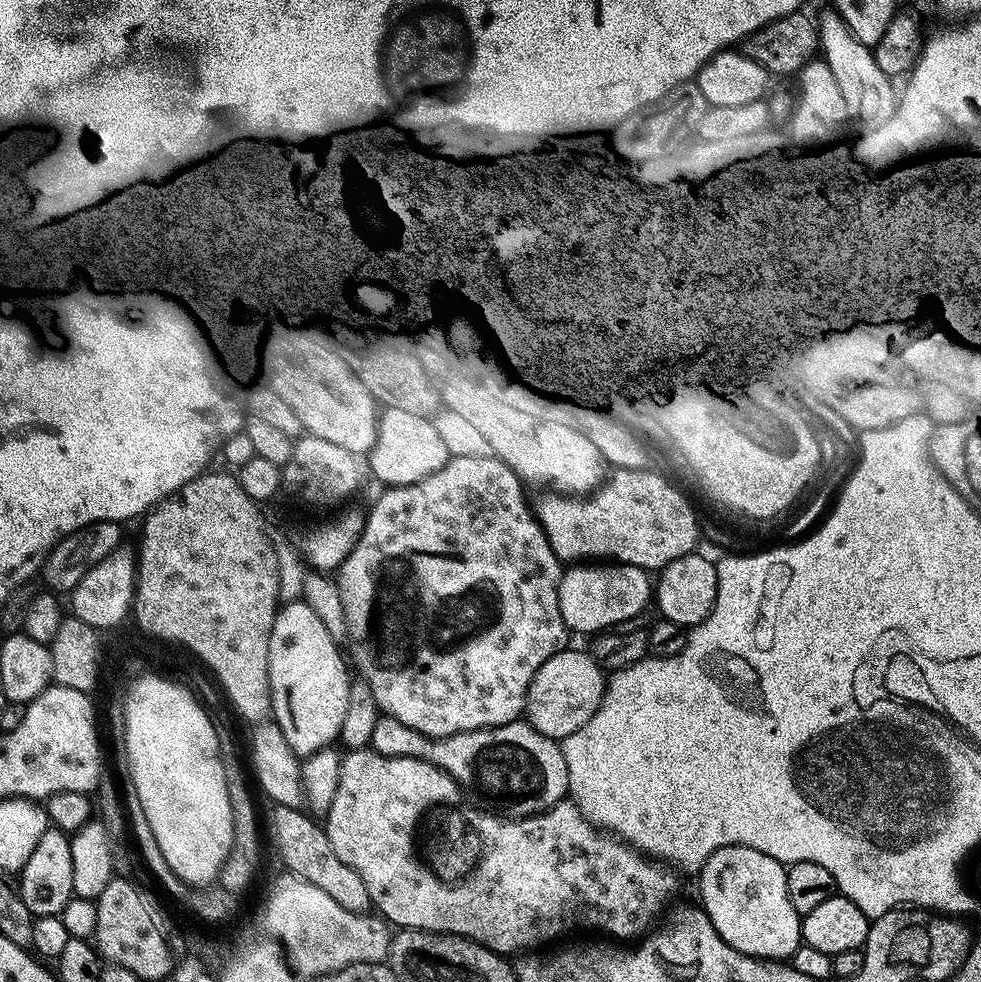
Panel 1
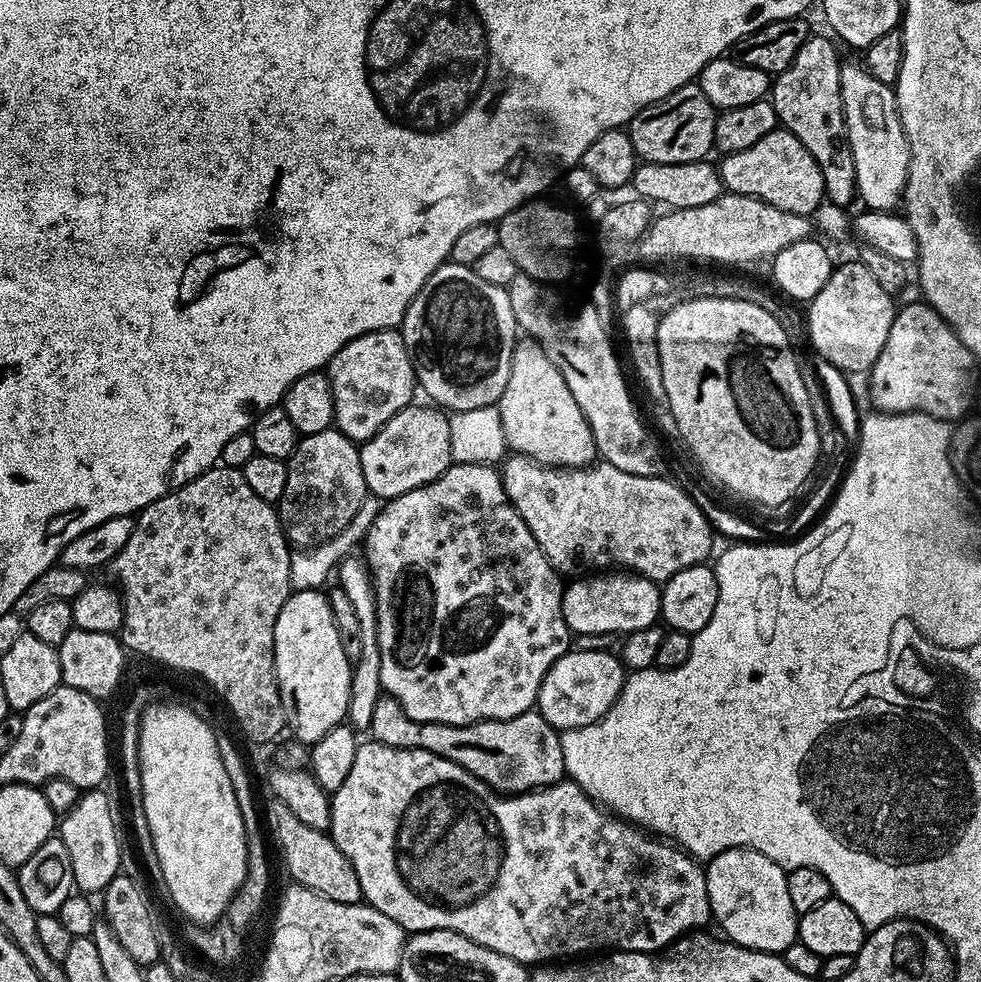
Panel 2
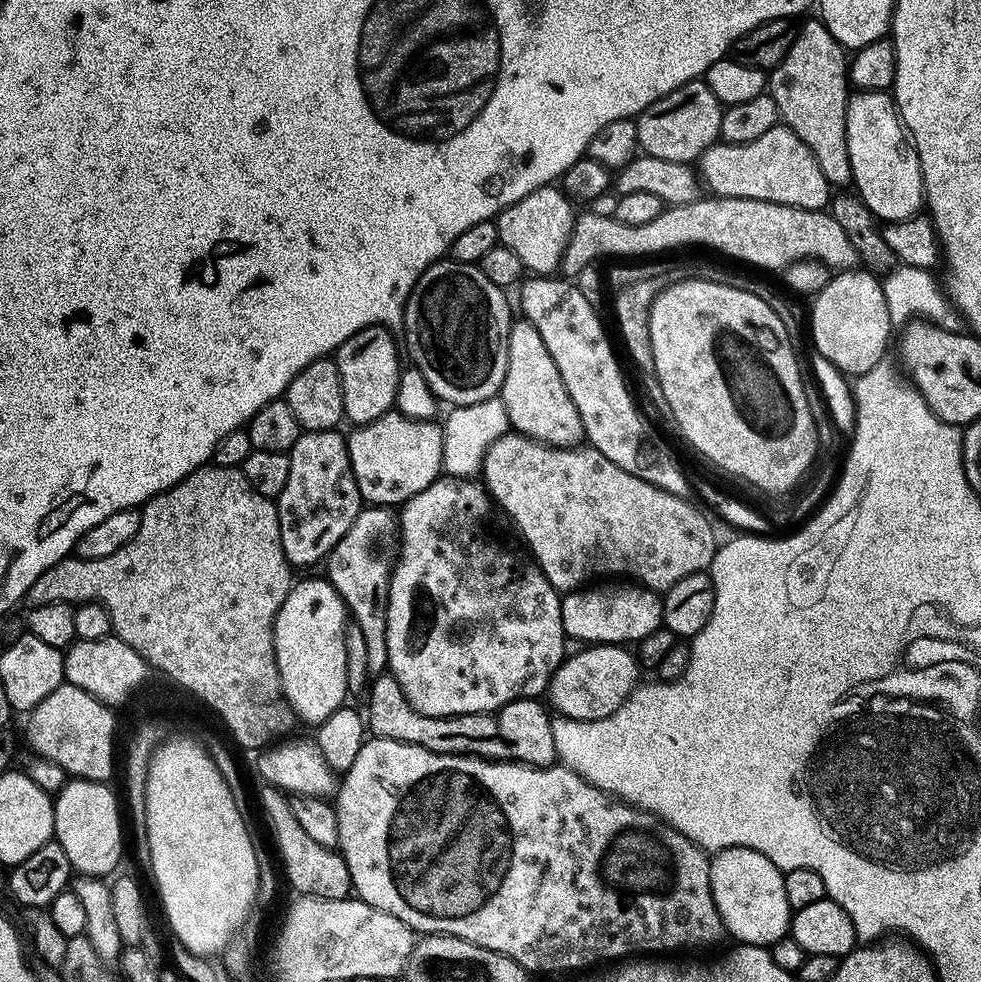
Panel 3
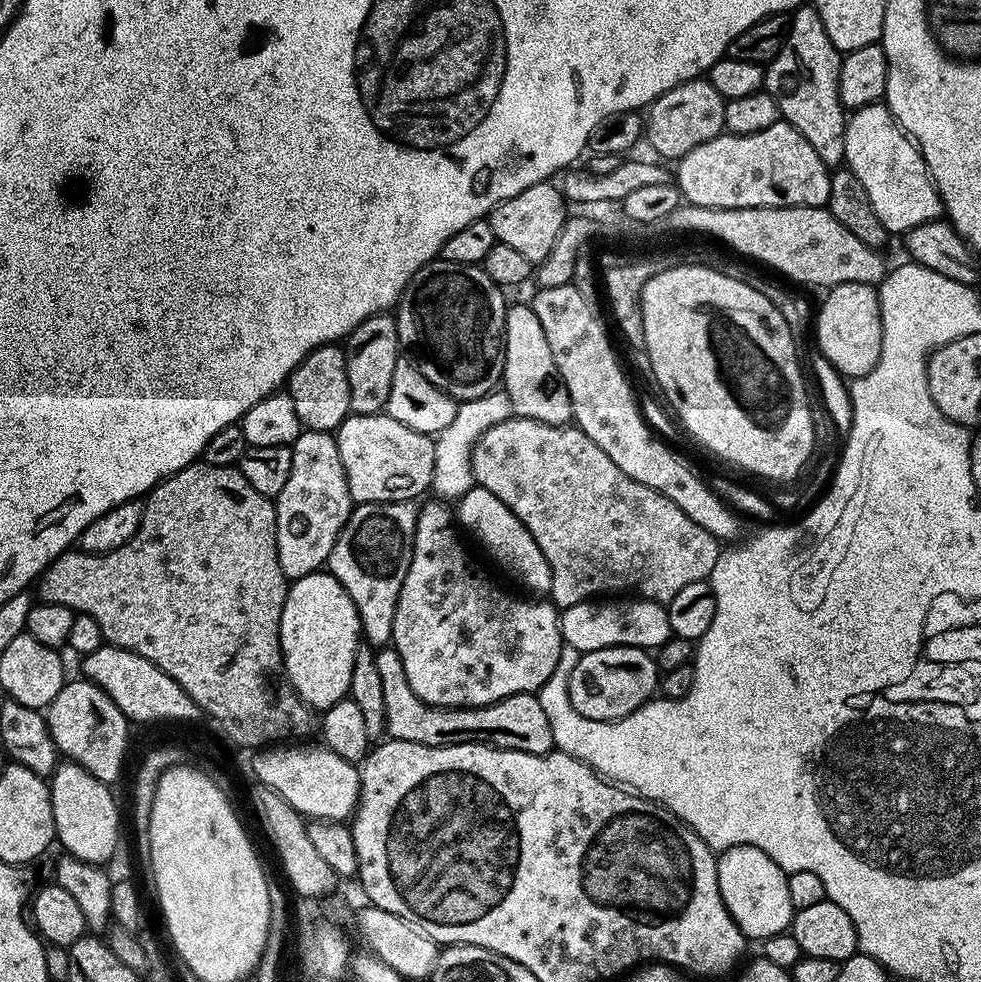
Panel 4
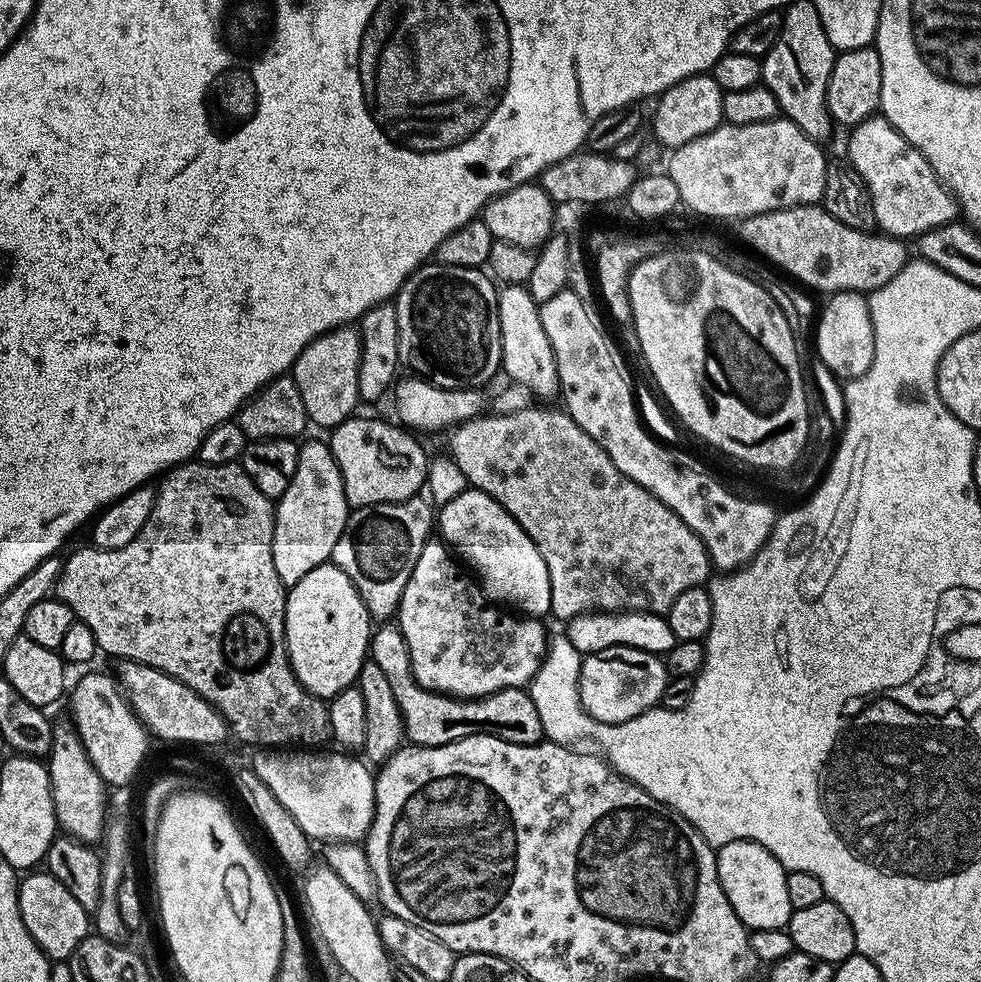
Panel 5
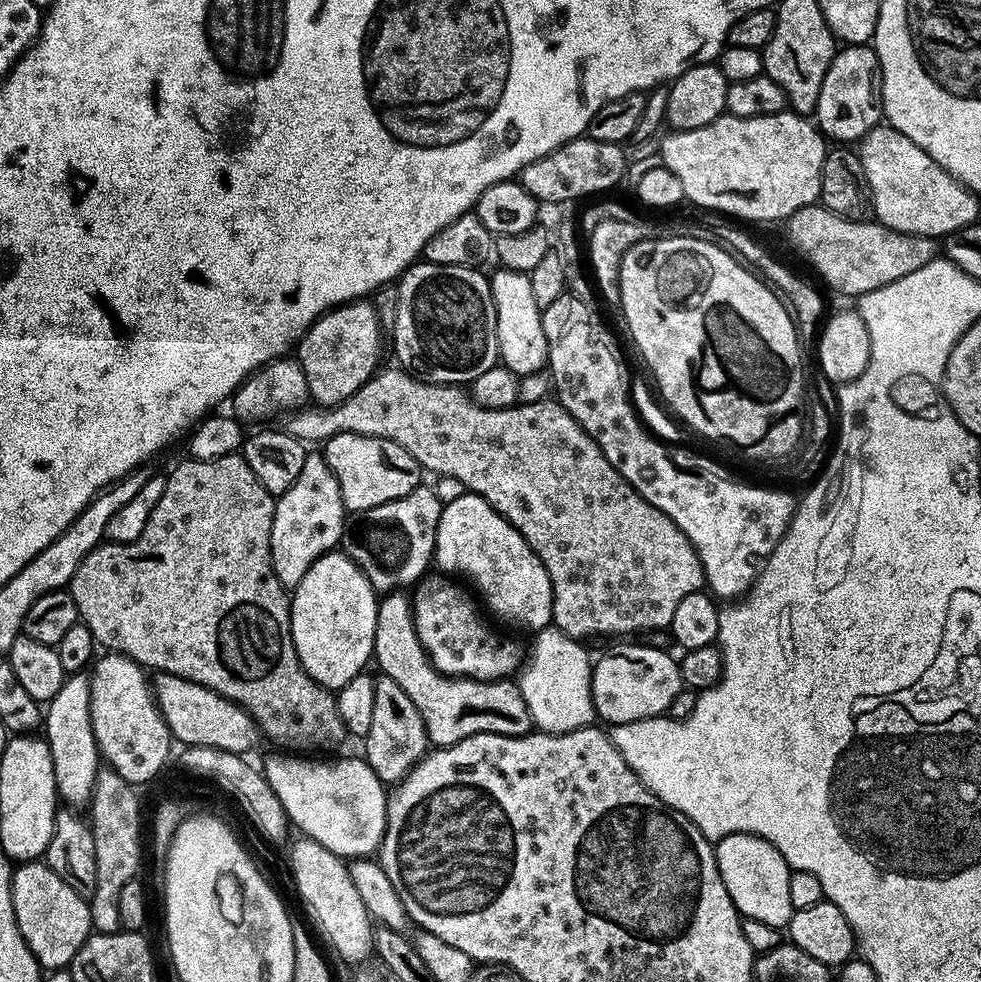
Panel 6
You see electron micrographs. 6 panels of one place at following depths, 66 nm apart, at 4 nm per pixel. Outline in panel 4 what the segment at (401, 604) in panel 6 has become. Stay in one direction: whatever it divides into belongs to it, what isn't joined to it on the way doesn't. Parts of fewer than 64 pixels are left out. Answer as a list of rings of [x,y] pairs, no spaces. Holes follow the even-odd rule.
[[[389,646],[376,653],[378,674],[382,674],[382,698],[386,701],[386,718],[384,727],[387,735],[402,742],[418,742],[442,748],[446,744],[491,744],[497,748],[513,748],[519,752],[529,752],[544,756],[553,751],[554,745],[550,734],[550,721],[546,718],[546,710],[542,710],[539,695],[531,692],[514,694],[505,700],[488,704],[484,708],[435,708],[433,704],[422,702],[414,690],[410,690],[410,682],[406,682],[406,670],[402,670],[402,658],[396,649]]]

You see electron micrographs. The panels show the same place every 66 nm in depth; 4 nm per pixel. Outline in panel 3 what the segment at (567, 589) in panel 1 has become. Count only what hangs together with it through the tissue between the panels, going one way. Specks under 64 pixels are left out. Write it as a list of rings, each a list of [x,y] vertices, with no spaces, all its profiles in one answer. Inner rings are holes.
[[[612,582],[609,588],[588,586],[583,590],[569,592],[560,601],[562,626],[565,637],[585,640],[588,646],[615,644],[628,646],[646,639],[664,623],[664,606],[661,597],[651,588],[637,586],[632,582]]]

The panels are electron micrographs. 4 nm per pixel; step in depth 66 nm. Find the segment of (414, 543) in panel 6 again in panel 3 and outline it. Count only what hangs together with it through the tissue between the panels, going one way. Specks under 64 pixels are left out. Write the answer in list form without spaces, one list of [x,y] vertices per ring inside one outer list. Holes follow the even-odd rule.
[[[388,506],[365,507],[354,518],[350,530],[333,546],[332,551],[326,557],[328,572],[326,578],[338,590],[338,594],[344,600],[344,606],[350,613],[351,623],[362,630],[362,638],[366,638],[366,651],[370,673],[380,674],[388,667],[388,651],[386,650],[386,606],[388,605],[388,587],[392,570],[398,555],[398,516]]]

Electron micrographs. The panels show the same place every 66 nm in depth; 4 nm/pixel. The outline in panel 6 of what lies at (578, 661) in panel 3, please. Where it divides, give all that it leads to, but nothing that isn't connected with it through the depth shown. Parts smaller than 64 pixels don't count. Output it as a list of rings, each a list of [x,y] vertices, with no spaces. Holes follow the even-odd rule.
[[[620,642],[617,648],[612,648],[596,665],[590,668],[590,683],[592,686],[592,705],[596,708],[597,717],[605,725],[629,724],[635,720],[649,720],[655,716],[665,715],[674,702],[674,697],[680,693],[682,681],[677,657],[663,652],[660,648],[651,648],[648,644],[632,644],[636,642]]]

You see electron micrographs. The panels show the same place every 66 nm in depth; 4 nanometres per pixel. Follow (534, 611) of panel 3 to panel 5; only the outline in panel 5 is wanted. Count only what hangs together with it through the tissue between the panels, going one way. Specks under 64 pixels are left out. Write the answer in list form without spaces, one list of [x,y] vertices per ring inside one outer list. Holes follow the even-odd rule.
[[[429,538],[422,546],[422,554],[418,558],[418,566],[414,566],[414,574],[410,574],[410,582],[406,582],[406,590],[402,590],[398,627],[402,638],[406,638],[414,678],[423,688],[457,698],[489,696],[503,688],[531,685],[548,650],[550,632],[544,629],[545,621],[516,615],[497,606],[484,595],[483,587],[471,575],[468,577],[460,572],[459,563],[461,561],[443,539]]]

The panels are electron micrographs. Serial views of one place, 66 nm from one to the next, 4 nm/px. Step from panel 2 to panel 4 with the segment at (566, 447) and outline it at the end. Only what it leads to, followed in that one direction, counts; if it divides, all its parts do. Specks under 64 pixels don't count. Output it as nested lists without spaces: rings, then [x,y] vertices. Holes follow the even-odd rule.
[[[527,303],[516,304],[504,313],[504,374],[503,391],[508,393],[512,403],[512,411],[516,416],[524,416],[527,420],[540,420],[544,424],[567,425],[573,419],[570,394],[562,382],[562,374],[558,374],[558,366],[554,362],[554,354],[550,354],[550,342],[546,342],[546,333],[542,330],[542,322],[538,322],[538,314]]]

